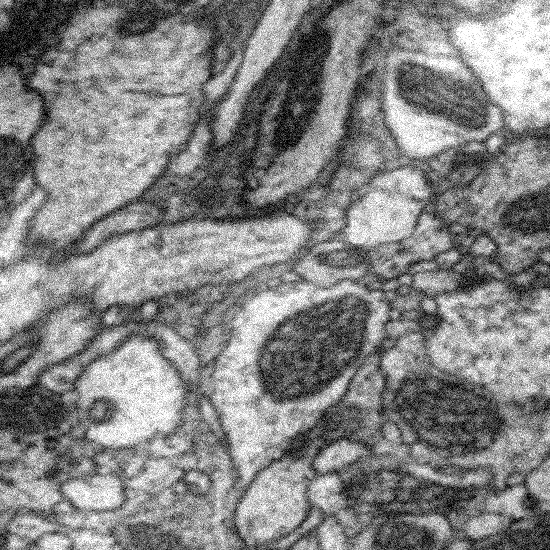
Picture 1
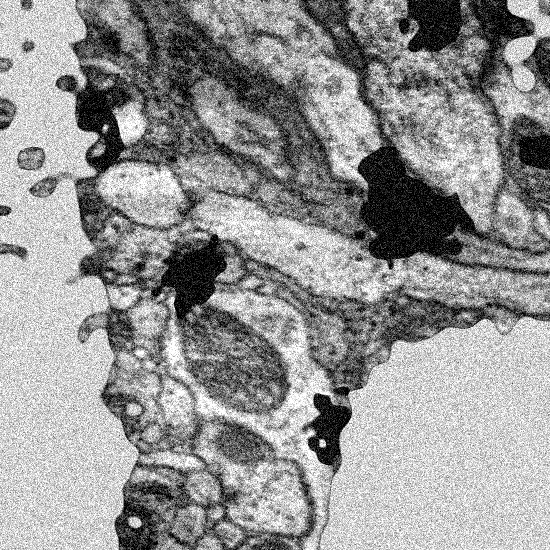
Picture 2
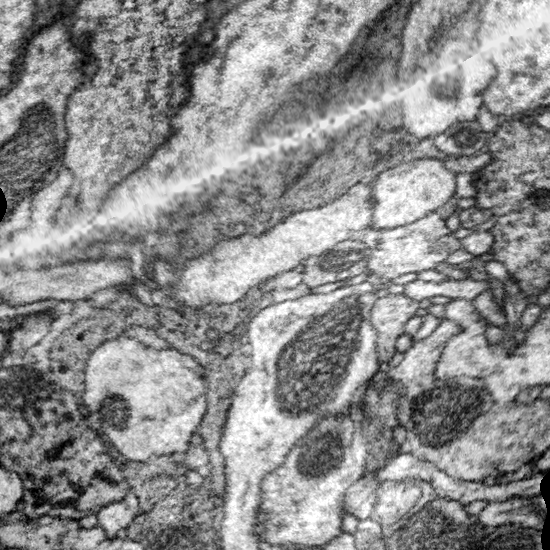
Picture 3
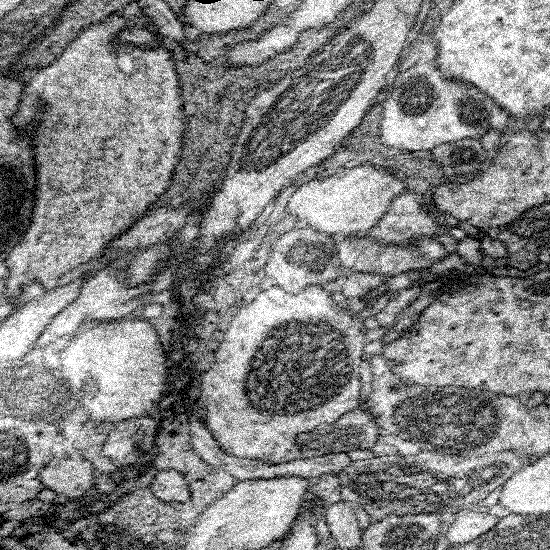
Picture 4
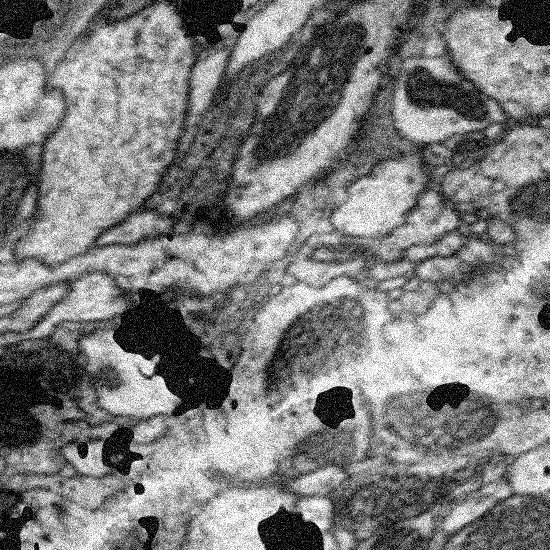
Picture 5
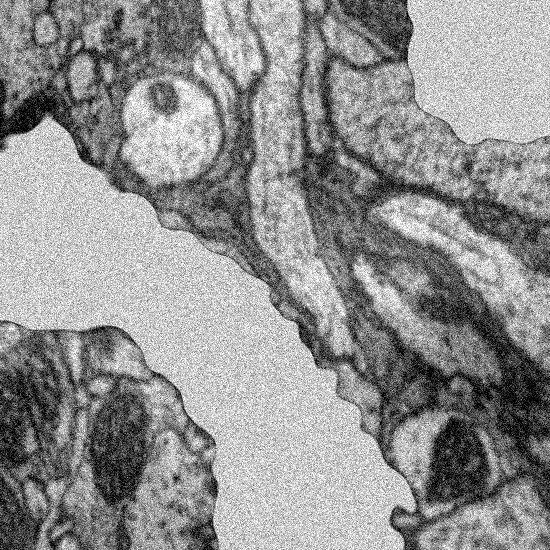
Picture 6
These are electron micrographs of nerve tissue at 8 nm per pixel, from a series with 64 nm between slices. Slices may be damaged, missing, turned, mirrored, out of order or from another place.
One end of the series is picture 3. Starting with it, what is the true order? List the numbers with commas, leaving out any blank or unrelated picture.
3, 2, 6, 1, 5, 4

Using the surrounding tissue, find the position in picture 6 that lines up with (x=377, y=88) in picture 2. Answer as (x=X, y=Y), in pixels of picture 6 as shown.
(x=453, y=187)

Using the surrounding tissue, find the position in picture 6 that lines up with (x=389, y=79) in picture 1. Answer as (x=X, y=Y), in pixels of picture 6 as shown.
(x=451, y=406)

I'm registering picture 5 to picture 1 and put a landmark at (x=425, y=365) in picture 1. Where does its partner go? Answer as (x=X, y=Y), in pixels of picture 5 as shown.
(x=414, y=380)

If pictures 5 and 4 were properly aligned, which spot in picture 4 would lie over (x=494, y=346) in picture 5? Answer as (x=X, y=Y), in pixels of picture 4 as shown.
(x=496, y=336)

